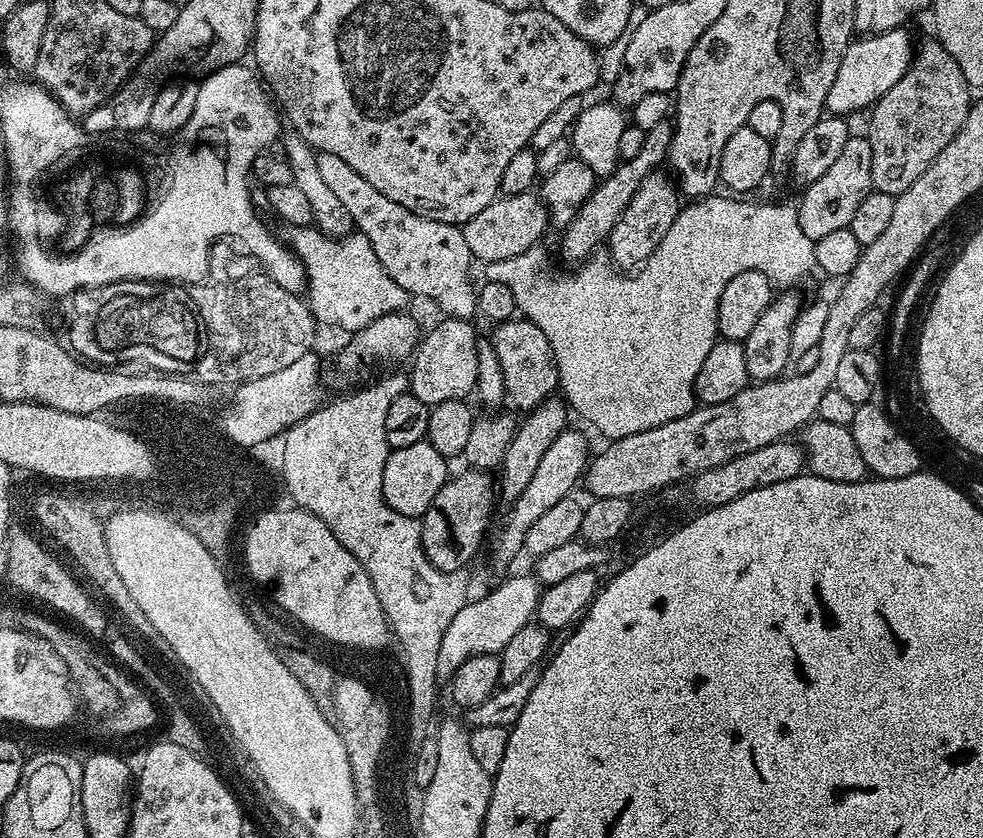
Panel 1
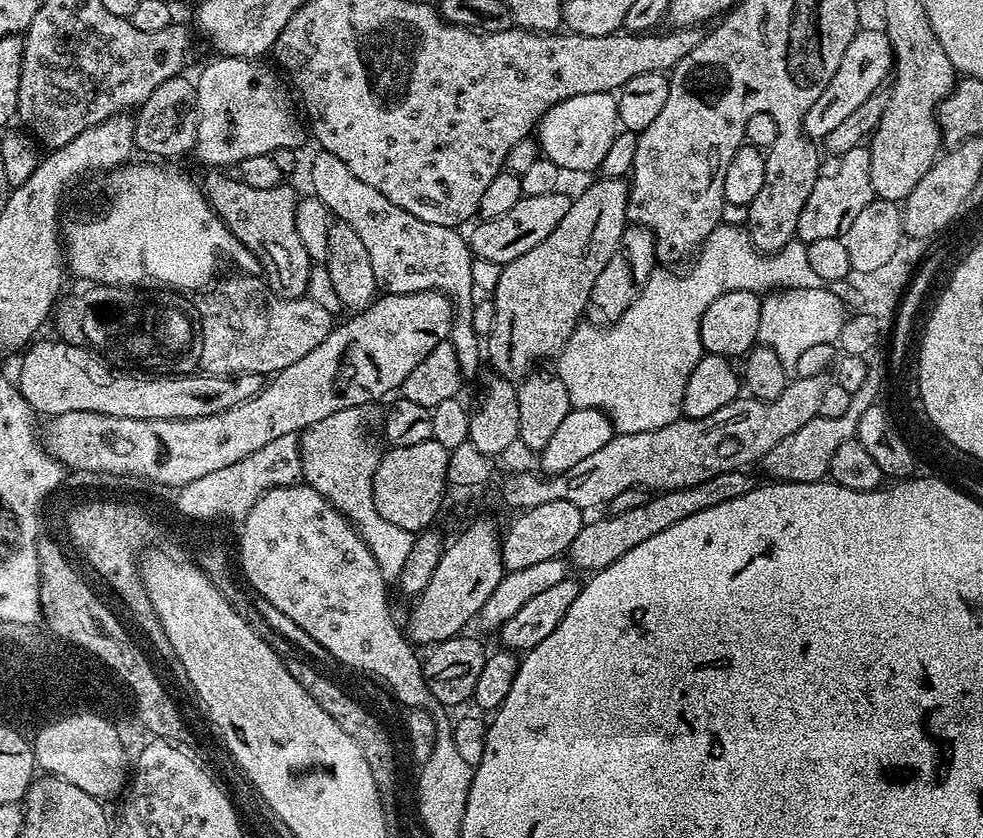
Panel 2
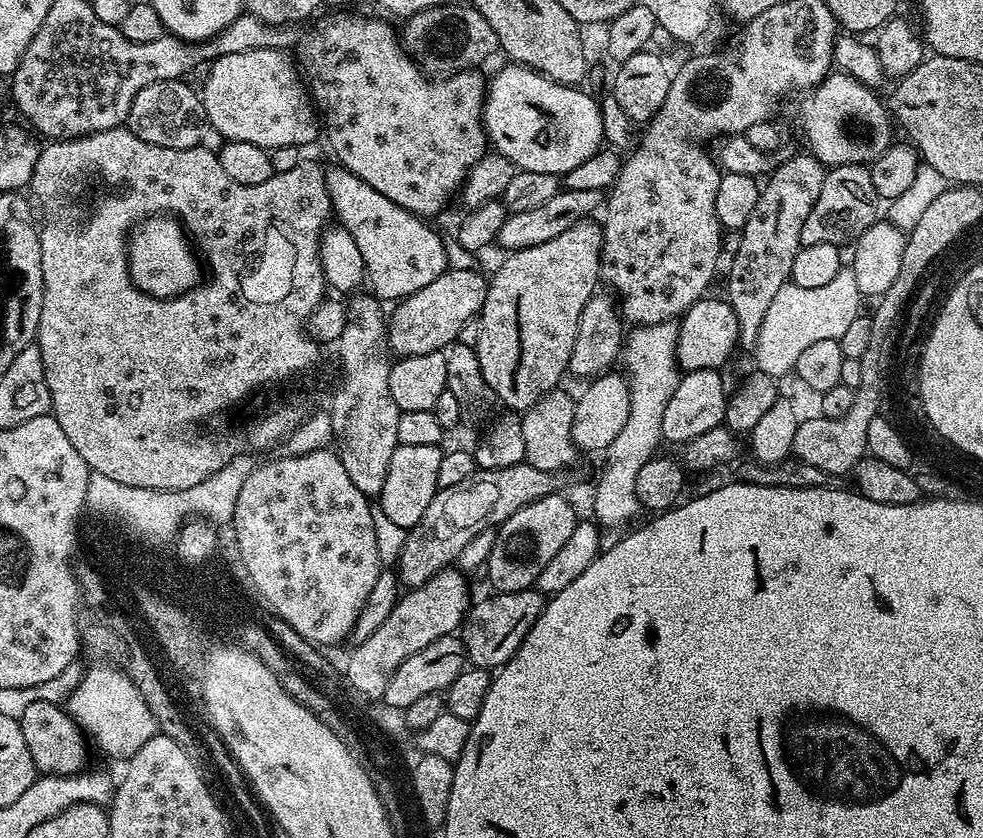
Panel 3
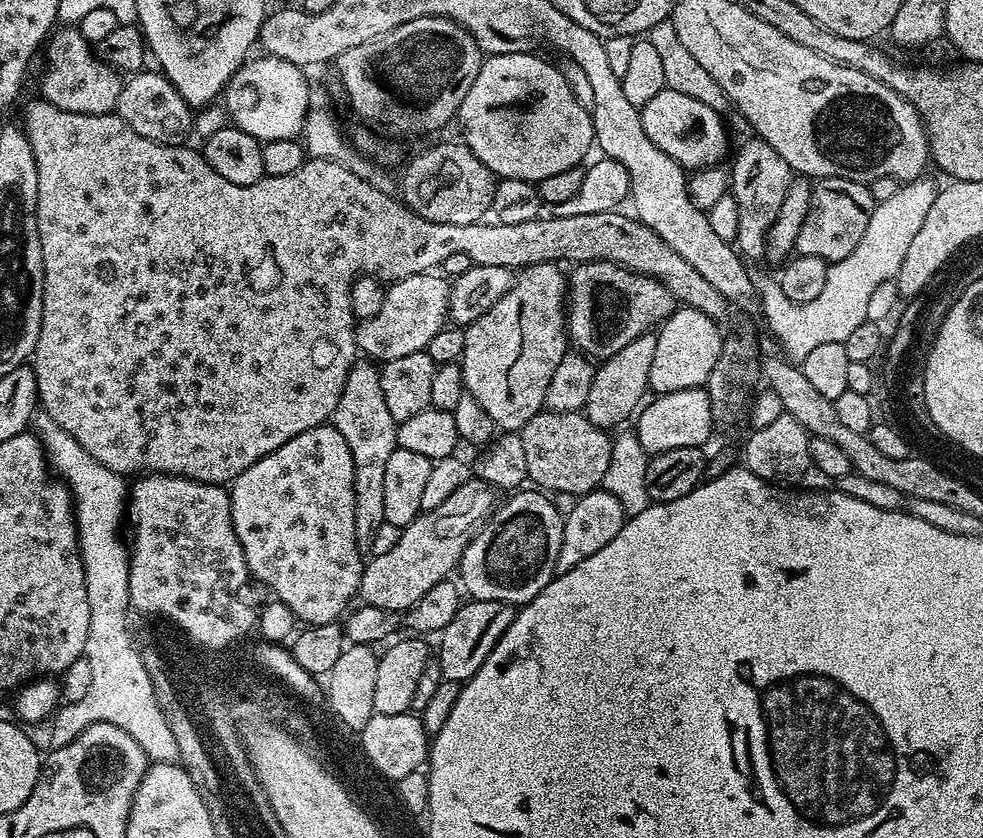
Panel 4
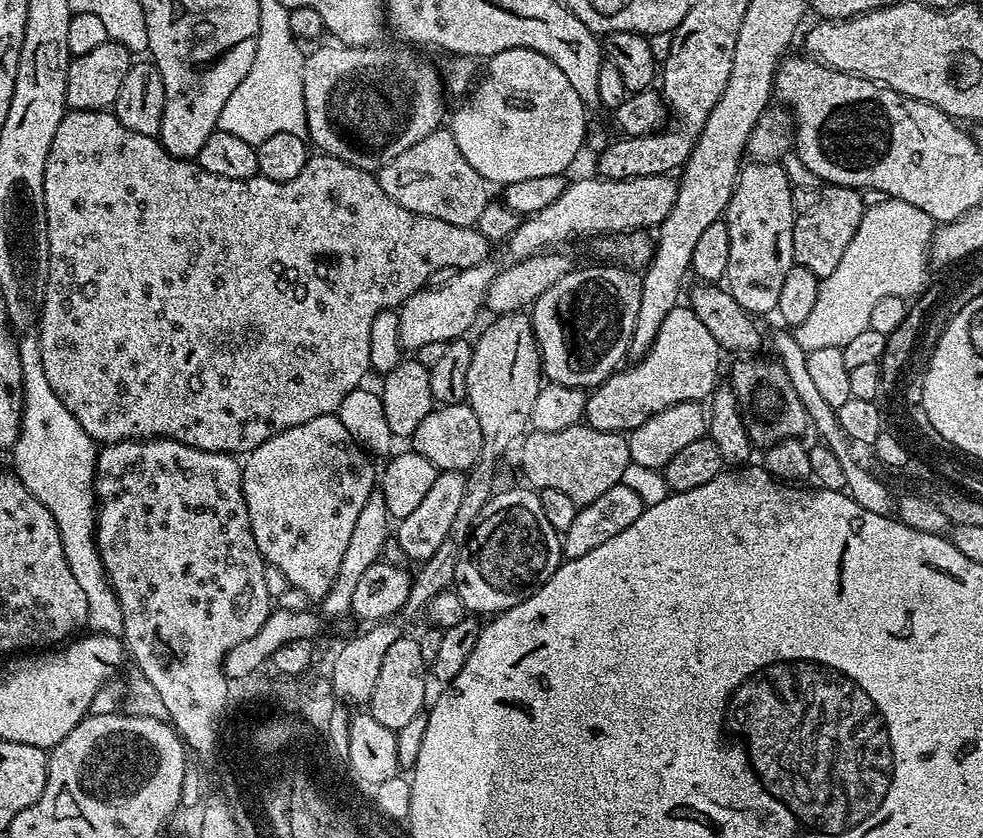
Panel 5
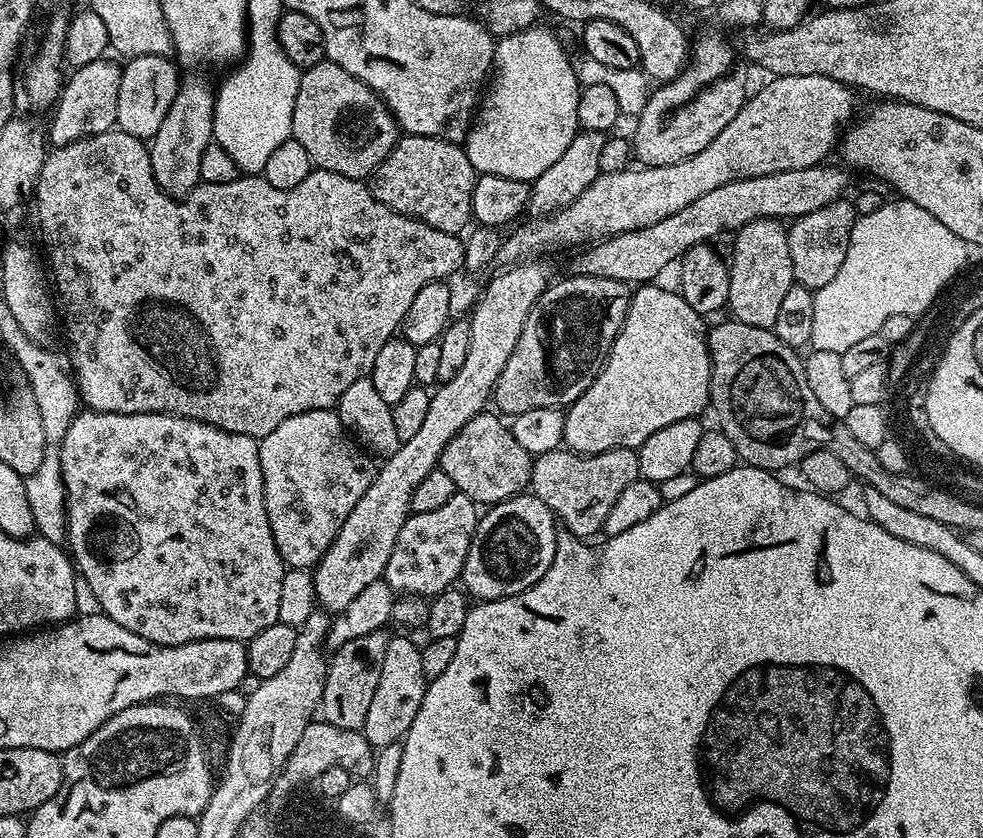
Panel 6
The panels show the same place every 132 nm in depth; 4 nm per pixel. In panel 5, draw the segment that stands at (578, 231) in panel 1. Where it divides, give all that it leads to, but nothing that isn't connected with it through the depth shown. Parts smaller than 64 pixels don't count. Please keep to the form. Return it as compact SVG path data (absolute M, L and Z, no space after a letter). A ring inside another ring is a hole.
M518 311L497 315L493 320L474 340L470 370L466 373L466 402L478 418L478 426L482 426L483 455L488 458L502 455L529 431L530 410L534 410L534 398L538 398L542 387L540 351L531 319Z

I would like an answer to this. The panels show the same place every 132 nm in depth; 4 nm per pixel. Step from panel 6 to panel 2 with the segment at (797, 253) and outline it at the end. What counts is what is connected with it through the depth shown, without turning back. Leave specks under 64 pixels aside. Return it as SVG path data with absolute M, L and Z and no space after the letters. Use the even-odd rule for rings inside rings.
M861 146L854 150L846 150L835 161L833 172L825 171L814 182L814 190L810 190L810 198L806 198L806 206L802 206L802 215L798 218L798 230L795 239L809 245L822 238L841 238L850 230L854 218L874 199L870 186L870 162L872 149Z

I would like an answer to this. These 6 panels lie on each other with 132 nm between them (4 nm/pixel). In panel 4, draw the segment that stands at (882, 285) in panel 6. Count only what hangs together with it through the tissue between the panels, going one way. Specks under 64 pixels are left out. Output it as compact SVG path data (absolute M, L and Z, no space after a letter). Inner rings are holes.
M928 179L901 183L898 194L877 203L858 246L854 246L846 258L829 267L825 288L810 302L790 302L775 279L759 281L759 311L764 311L764 320L787 359L803 362L806 354L812 353L817 346L826 342L842 344L855 328L868 320L866 305L870 302L870 294L874 294L874 286L895 281L914 234L921 229L922 222L926 222L930 206L934 206L938 184Z

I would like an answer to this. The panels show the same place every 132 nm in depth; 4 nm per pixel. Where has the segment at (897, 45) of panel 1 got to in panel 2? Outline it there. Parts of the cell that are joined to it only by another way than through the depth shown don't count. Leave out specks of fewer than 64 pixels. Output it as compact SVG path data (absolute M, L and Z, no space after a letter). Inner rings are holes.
M859 29L855 38L846 48L845 53L842 54L842 59L834 72L834 77L830 78L829 85L822 90L822 94L818 96L817 101L806 112L806 118L803 119L803 128L809 139L823 140L827 137L830 131L834 130L847 115L858 110L870 94L883 87L882 82L887 81L893 66L892 47L883 29Z

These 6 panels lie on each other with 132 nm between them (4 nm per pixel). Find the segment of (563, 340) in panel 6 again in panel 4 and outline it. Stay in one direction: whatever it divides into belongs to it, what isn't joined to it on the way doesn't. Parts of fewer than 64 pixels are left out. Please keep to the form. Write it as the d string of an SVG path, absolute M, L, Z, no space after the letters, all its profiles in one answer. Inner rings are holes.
M589 260L575 265L568 280L566 331L571 347L596 362L609 360L622 346L655 329L674 311L671 293L662 282L608 260Z

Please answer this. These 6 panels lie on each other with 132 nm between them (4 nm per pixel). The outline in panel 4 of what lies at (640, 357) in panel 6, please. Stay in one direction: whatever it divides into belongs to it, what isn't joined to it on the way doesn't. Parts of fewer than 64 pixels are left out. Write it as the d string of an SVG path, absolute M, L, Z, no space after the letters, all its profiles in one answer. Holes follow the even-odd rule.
M677 307L667 320L659 325L656 332L656 345L654 346L654 363L650 366L649 389L653 393L673 392L674 390L690 390L691 388L703 388L708 383L710 374L717 371L720 360L720 351L724 348L724 340L720 337L721 325L711 320L706 314L702 314L693 308Z

